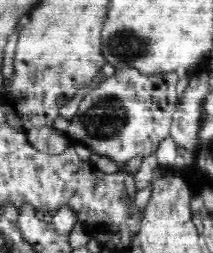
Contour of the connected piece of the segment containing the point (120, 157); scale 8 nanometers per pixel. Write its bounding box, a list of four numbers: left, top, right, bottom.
[63,67,180,165]

